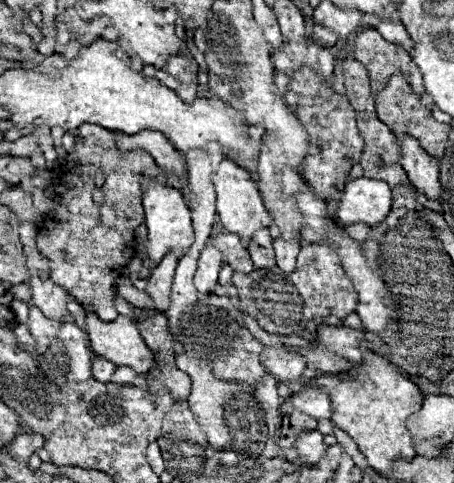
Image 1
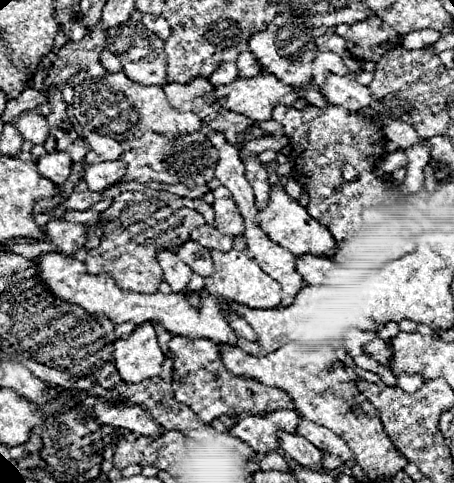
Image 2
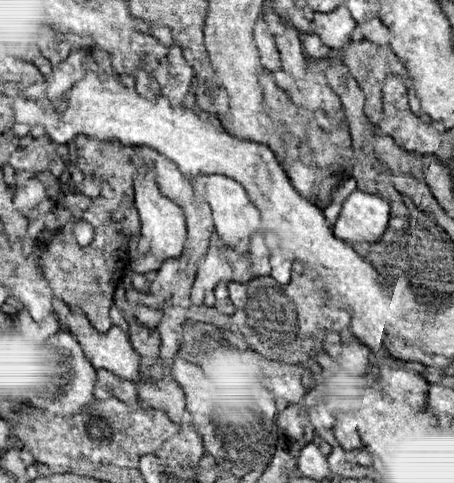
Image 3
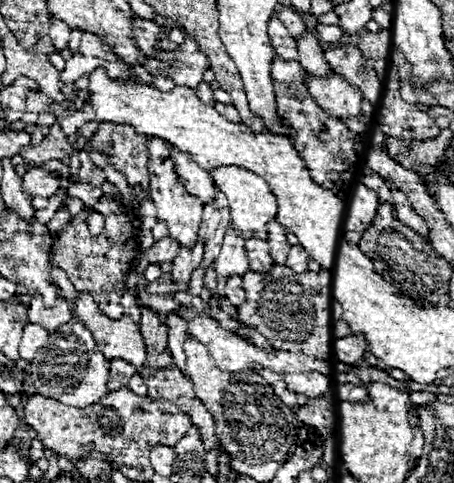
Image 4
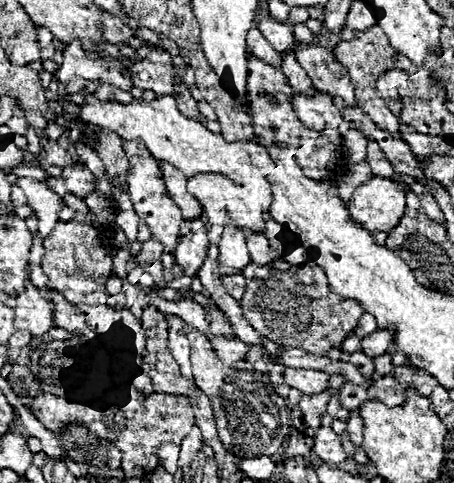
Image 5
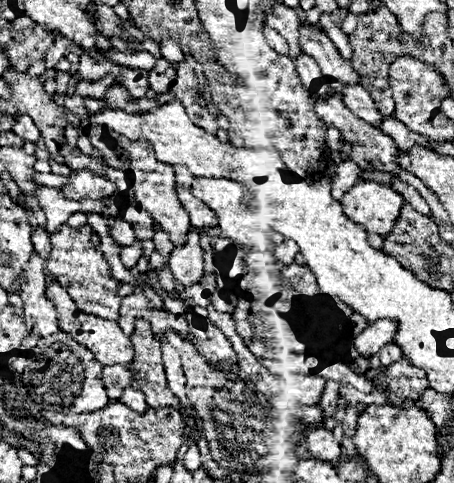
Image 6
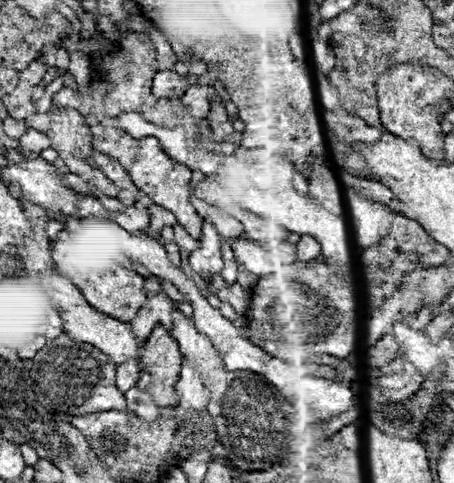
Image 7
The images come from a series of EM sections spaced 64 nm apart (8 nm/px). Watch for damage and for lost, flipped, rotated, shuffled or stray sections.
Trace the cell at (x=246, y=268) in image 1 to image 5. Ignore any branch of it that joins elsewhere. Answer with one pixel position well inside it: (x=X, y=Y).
(x=258, y=244)

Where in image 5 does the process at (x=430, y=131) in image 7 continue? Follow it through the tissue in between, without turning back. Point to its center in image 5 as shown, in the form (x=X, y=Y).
(x=423, y=107)

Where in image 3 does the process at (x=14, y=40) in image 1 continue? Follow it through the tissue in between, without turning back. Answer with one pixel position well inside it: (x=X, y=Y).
(x=8, y=68)

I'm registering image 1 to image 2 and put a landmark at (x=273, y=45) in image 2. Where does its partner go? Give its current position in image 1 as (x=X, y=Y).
(x=72, y=371)

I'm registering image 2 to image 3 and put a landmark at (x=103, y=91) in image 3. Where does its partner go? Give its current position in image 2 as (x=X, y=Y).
(x=420, y=300)

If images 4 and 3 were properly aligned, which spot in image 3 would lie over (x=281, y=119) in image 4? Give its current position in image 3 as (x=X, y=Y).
(x=263, y=130)

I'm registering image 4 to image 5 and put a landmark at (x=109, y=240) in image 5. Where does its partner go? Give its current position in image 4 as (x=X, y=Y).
(x=125, y=235)

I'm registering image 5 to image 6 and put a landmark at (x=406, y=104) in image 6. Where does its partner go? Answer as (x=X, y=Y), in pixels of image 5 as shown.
(x=414, y=106)

